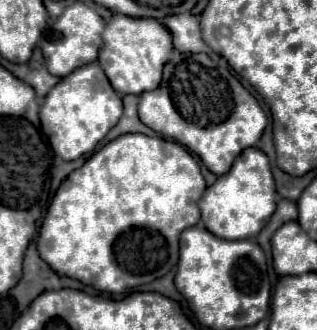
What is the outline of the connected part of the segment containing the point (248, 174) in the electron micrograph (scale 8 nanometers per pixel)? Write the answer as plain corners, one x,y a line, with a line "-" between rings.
249,147
233,161
233,167
227,175
217,177
217,181
207,187
205,195
199,201
201,221
205,227
209,227
209,231
213,231
213,235
221,239
255,237
277,207
275,195
275,181
267,155
257,147

